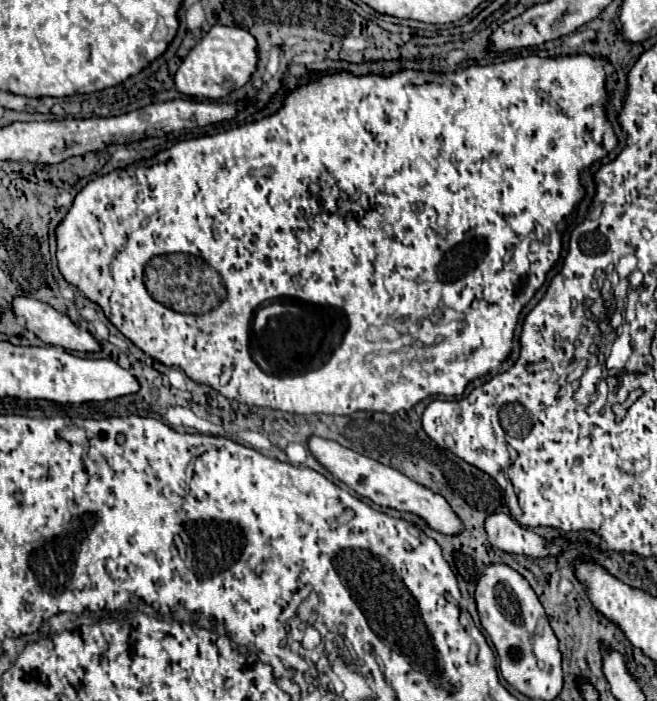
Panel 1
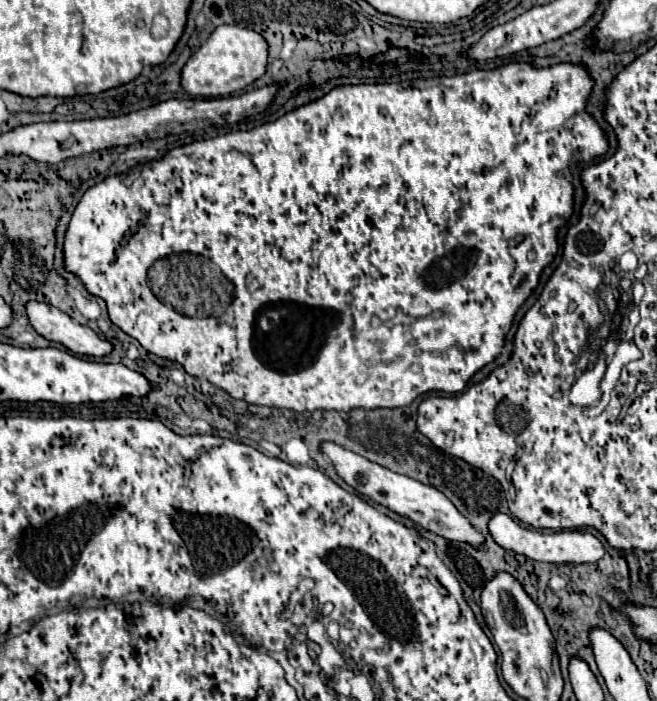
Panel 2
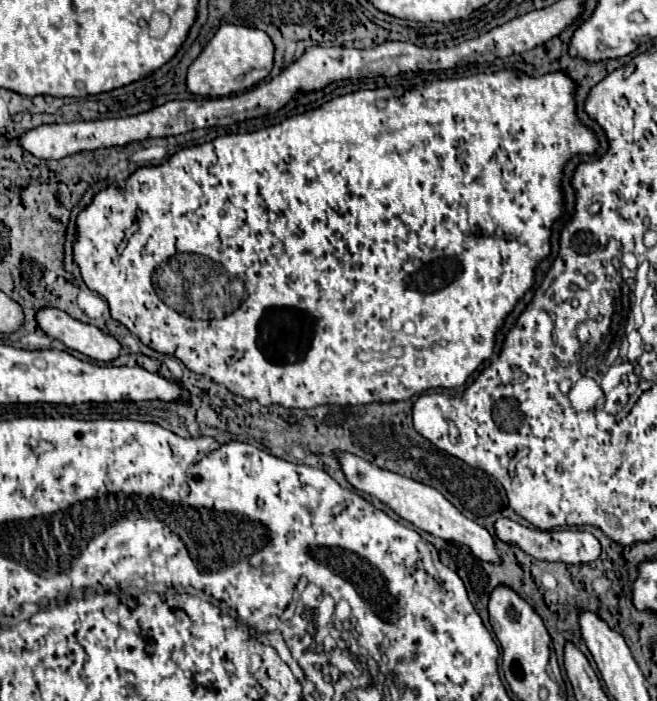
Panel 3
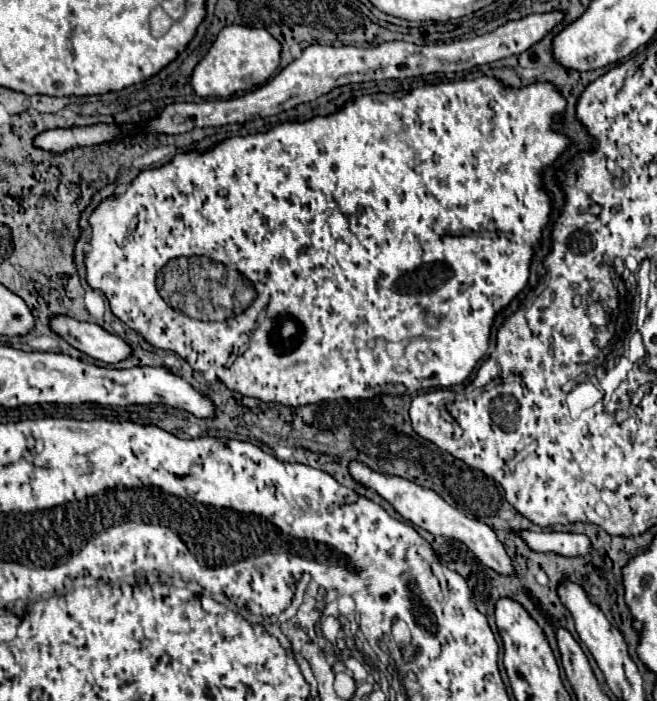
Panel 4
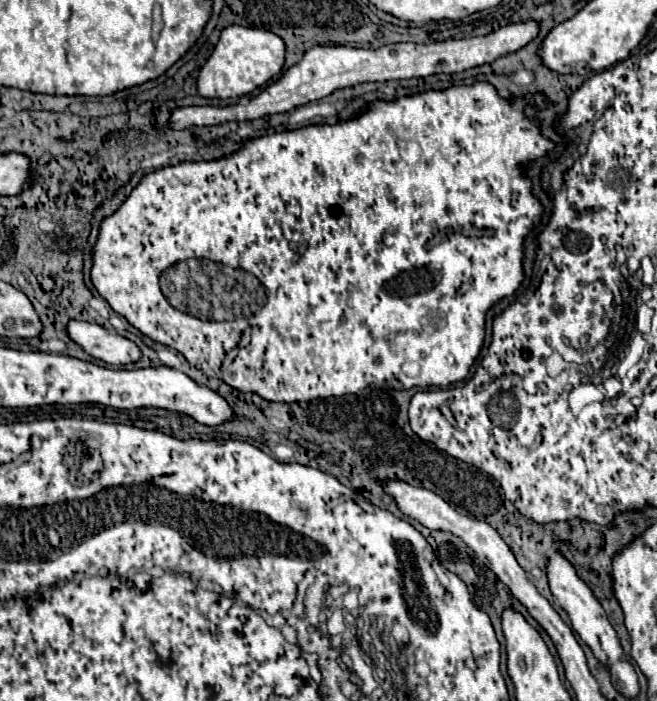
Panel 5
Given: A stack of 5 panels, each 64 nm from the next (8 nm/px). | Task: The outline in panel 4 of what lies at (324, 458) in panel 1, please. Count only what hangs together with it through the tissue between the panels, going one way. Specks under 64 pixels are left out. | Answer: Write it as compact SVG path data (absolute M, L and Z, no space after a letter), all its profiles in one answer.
M350 462L348 470L350 470L350 476L354 478L354 482L358 482L358 484L374 490L376 494L380 494L386 502L390 502L394 506L394 510L404 520L412 522L418 528L428 530L430 534L444 536L444 538L454 538L458 542L464 542L484 566L490 566L492 570L496 570L500 574L512 574L514 572L514 568L510 564L510 558L508 558L504 546L498 542L494 530L490 526L486 526L484 522L480 522L480 520L464 516L454 506L450 506L442 496L438 496L434 490L422 488L416 482L410 482L406 478L400 478L400 476L380 474L380 472L372 470L372 468L368 468L366 464L360 464L360 462Z

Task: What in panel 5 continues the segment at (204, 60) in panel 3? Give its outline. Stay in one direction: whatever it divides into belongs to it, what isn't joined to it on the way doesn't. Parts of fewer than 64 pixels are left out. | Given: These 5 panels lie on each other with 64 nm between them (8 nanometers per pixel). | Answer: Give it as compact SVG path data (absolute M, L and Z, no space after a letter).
M228 26L222 30L218 44L214 46L210 58L200 68L196 78L196 88L202 98L240 98L252 90L264 86L282 72L286 60L286 46L282 38L268 30Z

